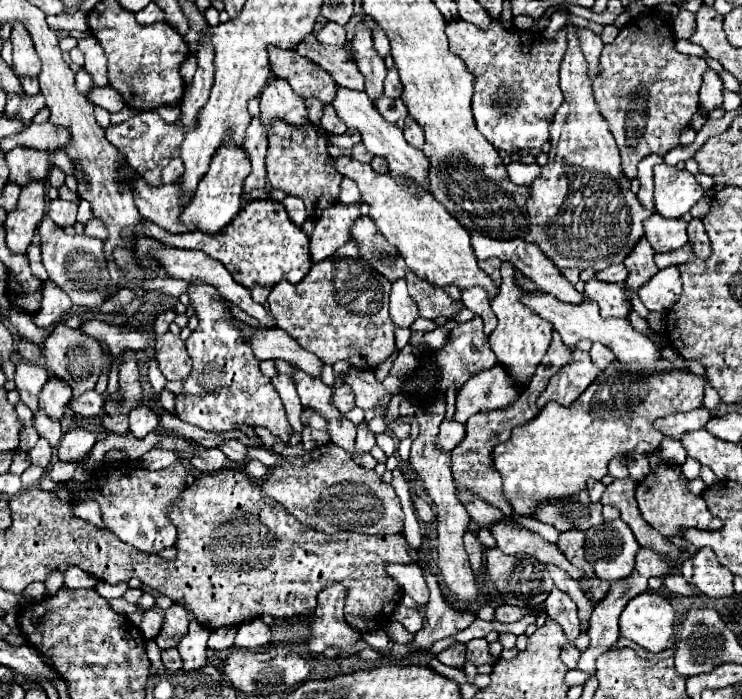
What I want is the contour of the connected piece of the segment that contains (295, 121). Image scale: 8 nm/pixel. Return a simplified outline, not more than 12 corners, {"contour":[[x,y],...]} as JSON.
{"contour":[[274,78],[260,96],[260,120],[294,128],[308,122],[306,106],[286,80]]}

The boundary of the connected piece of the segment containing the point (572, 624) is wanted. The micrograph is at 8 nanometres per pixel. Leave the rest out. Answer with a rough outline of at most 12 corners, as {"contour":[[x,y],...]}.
{"contour":[[552,588],[544,602],[570,642],[578,638],[580,622],[570,596]]}

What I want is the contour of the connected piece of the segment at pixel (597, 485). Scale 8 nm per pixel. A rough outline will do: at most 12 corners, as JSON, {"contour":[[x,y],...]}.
{"contour":[[588,480],[592,502],[602,498],[606,486],[598,480]]}

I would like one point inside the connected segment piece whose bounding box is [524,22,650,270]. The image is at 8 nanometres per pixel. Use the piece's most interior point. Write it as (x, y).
(579, 217)

